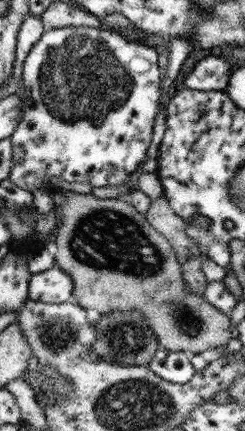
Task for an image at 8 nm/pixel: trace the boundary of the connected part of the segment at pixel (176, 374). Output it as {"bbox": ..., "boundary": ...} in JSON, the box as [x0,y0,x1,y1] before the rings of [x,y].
{"bbox":[148,348,197,385],"boundary":[[[159,348],[148,367],[163,380],[172,384],[184,385],[194,377],[197,371],[191,363],[191,352],[172,352]]]}

